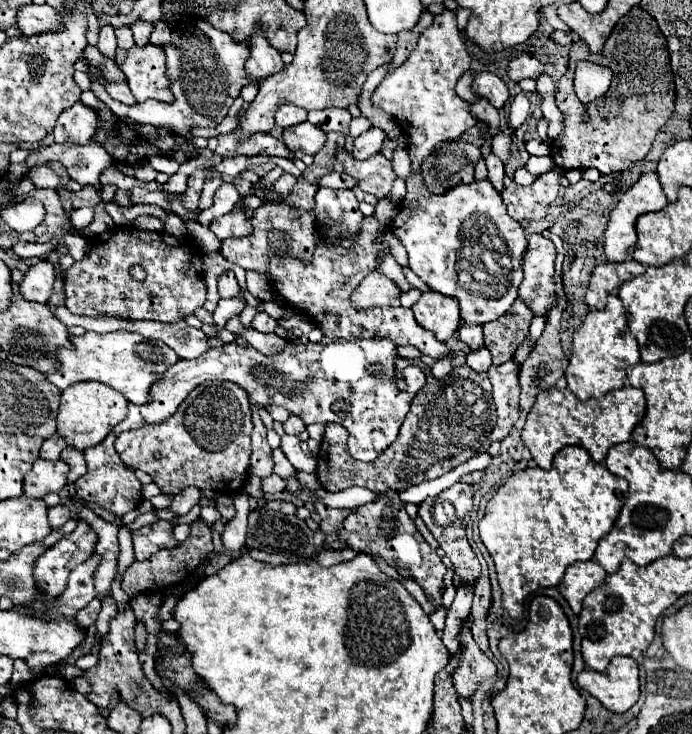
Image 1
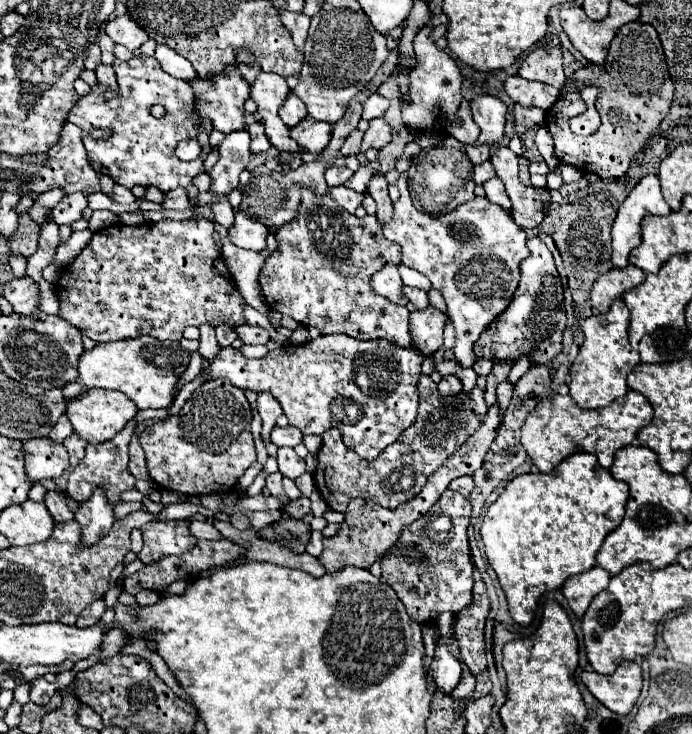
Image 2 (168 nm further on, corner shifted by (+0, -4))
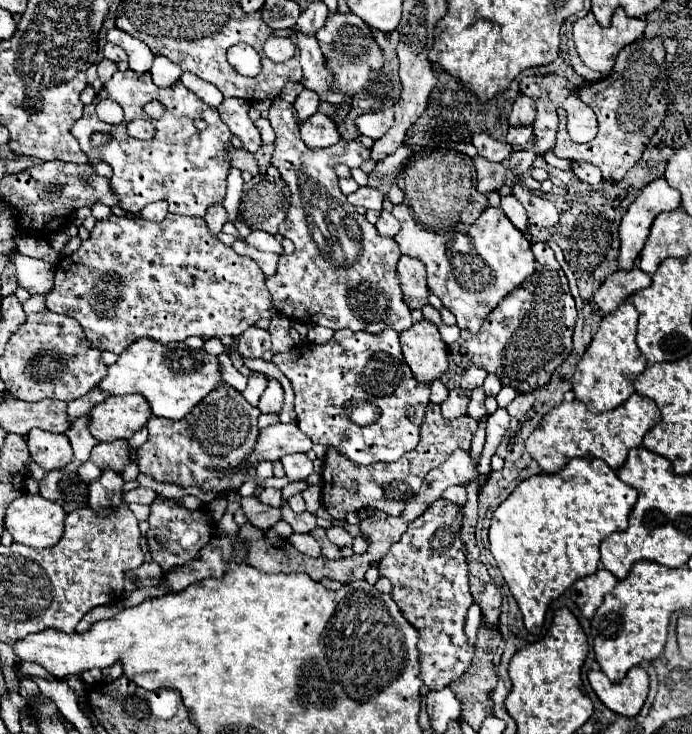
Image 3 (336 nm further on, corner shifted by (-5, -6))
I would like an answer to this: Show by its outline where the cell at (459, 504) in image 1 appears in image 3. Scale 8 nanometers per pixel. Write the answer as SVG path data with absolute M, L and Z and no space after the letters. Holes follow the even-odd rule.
M439 498L409 524L401 540L395 542L377 564L379 574L391 580L391 596L399 604L403 616L421 632L417 642L421 654L421 678L431 690L441 690L461 678L473 658L473 646L467 644L463 632L465 614L473 604L473 598L469 592L465 544L459 538L461 522L461 506Z

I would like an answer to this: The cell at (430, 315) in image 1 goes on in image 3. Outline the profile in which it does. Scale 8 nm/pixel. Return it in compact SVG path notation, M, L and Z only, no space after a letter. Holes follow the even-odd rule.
M429 320L413 324L409 330L399 334L405 362L411 366L419 382L431 384L443 372L447 372L447 346L441 342L437 326Z

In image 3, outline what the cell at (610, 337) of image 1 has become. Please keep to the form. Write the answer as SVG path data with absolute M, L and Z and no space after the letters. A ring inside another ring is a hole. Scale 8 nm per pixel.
M621 302L613 314L601 320L597 334L577 364L573 374L573 392L591 412L605 412L623 404L635 392L633 382L637 374L647 368L647 360L635 344L637 318L639 314L635 306L631 302Z

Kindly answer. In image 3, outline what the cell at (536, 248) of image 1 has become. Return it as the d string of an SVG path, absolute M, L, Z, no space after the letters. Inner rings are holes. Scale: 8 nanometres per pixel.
M537 242L531 250L535 254L533 276L499 302L477 334L463 330L459 340L449 346L449 354L457 366L469 368L475 364L497 374L503 386L513 386L519 392L529 392L549 382L553 370L571 354L571 336L577 320L575 300L553 250L547 242Z

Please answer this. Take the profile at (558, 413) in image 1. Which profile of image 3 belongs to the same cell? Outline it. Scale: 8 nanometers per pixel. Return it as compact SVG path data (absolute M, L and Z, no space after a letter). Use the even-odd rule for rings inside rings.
M633 394L621 406L601 414L589 412L587 406L579 400L563 400L541 418L539 426L525 440L525 446L539 468L549 474L559 472L571 458L601 458L613 470L619 470L627 458L627 452L641 446L643 436L659 422L659 418L661 410L657 408L657 404L641 394Z

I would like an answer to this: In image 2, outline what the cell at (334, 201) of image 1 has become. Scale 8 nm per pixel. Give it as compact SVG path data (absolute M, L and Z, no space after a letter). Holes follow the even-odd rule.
M348 186L330 188L330 194L332 194L332 196L336 198L336 202L338 202L344 210L348 210L348 212L354 212L354 210L362 204L362 200L364 200L364 194L354 192L354 190L348 188Z

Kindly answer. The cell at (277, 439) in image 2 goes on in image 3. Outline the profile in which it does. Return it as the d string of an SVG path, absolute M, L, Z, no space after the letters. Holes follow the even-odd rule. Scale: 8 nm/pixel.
M275 424L261 430L255 450L247 456L247 464L257 464L261 460L281 460L285 454L293 452L309 452L313 442L307 434L303 434L295 424Z

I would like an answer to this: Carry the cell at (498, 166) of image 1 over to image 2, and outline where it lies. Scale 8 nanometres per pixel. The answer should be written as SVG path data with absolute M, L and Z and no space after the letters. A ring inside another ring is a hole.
M494 176L492 180L488 180L488 182L484 184L484 190L486 190L486 198L488 198L490 202L494 202L494 204L498 204L500 208L504 208L506 212L510 212L512 202L510 202L510 198L508 198L508 194L506 194L506 190L504 190L504 184L502 184L502 180L500 180L498 176Z

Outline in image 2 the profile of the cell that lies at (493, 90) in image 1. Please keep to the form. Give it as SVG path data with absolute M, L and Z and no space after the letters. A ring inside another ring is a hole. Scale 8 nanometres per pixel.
M476 96L472 102L474 122L480 126L480 136L474 146L500 144L504 138L506 106L494 96Z

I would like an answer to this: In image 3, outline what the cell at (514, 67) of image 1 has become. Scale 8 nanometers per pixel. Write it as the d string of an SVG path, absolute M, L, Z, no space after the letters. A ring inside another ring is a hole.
M519 94L515 104L513 104L511 116L509 116L509 124L511 126L515 126L515 124L531 124L535 114L537 114L537 110L533 106L533 98L529 98L525 94Z

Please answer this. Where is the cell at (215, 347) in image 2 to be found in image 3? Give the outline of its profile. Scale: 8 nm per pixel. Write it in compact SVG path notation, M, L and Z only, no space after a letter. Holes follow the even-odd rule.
M219 354L217 358L219 358L219 362L221 362L221 378L223 378L223 382L227 382L227 384L233 386L235 390L243 392L245 386L247 386L247 378L231 364L231 360L229 360L227 354Z

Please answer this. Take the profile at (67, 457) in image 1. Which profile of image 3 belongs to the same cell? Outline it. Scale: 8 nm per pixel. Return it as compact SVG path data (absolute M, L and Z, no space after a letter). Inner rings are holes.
M81 416L81 420L75 422L75 424L67 430L67 438L71 440L71 446L73 446L73 450L75 450L75 460L79 460L79 462L87 462L89 456L91 456L93 446L97 444L97 440L91 438L87 426L89 426L89 416L87 416L87 418Z

